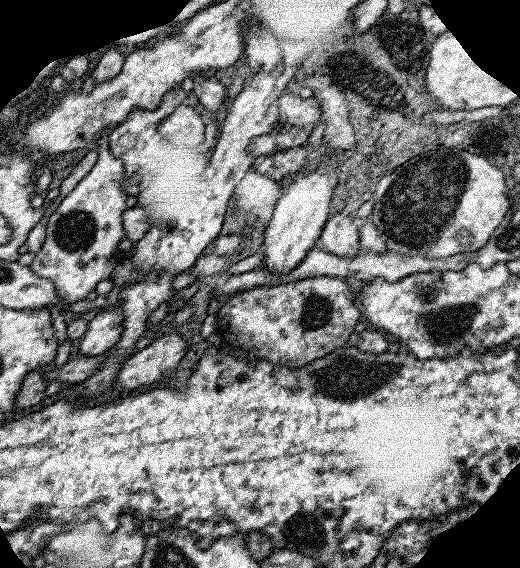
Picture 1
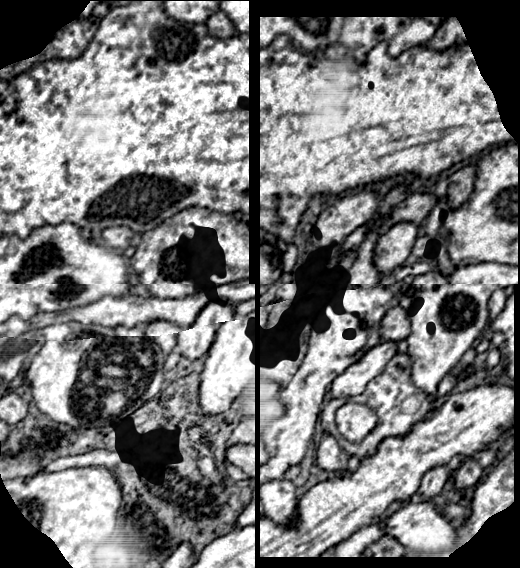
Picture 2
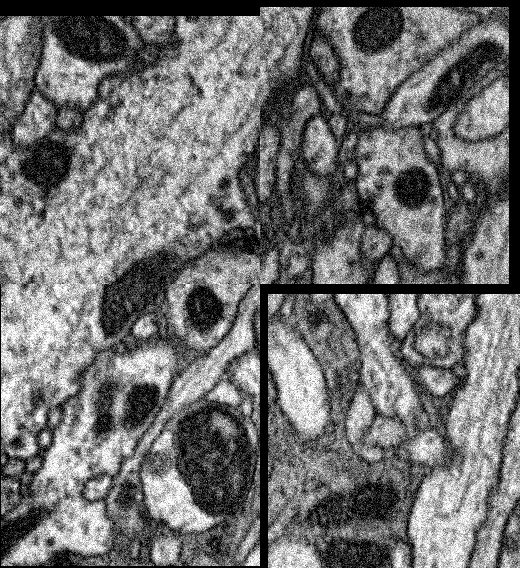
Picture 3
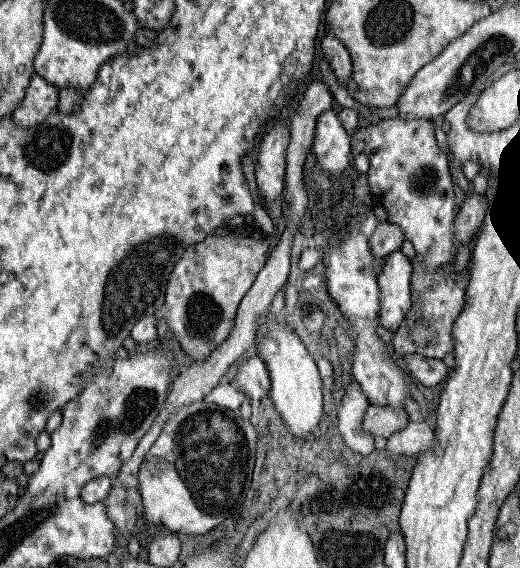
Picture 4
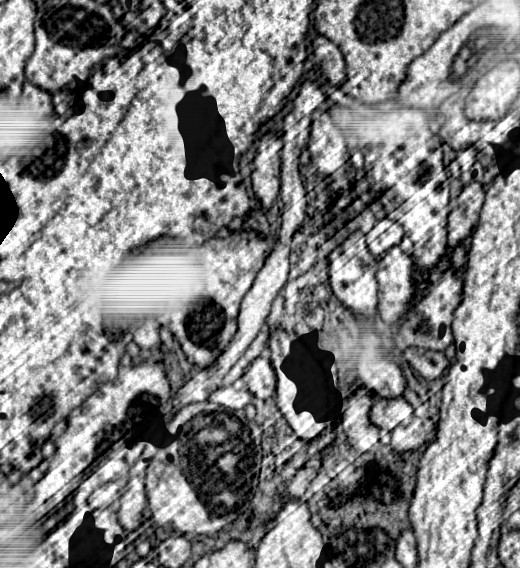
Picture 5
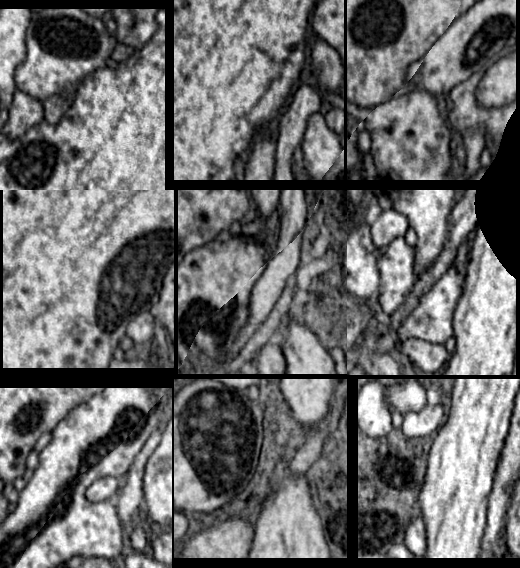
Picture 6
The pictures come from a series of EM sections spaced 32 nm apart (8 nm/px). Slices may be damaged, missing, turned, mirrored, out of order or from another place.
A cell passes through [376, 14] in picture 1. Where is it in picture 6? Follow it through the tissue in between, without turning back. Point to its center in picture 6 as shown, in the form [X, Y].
[416, 539]

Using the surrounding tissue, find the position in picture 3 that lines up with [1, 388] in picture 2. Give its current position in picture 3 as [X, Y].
[144, 546]

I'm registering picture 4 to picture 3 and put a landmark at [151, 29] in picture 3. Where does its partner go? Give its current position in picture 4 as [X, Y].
[151, 14]

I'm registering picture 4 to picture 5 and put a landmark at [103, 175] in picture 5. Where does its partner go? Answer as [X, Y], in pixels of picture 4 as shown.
[107, 169]

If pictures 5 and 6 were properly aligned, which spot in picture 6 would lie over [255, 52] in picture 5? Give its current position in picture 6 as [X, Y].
[253, 52]

